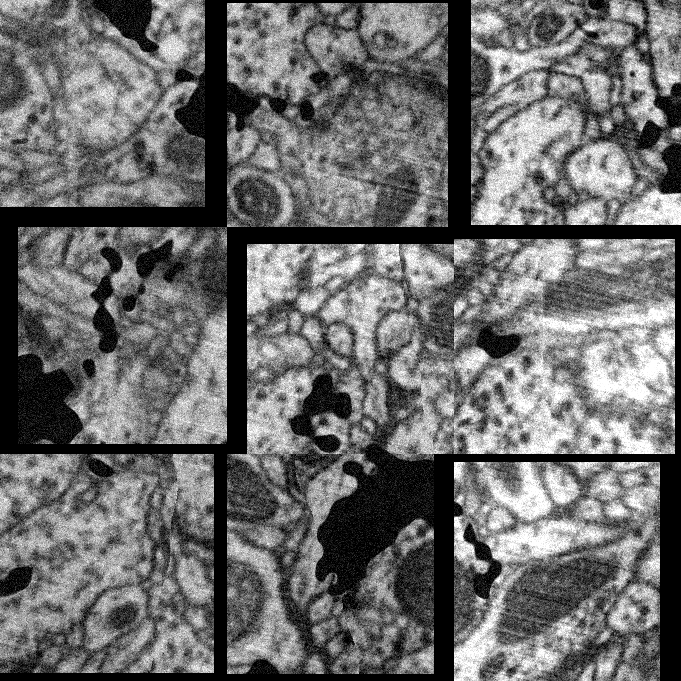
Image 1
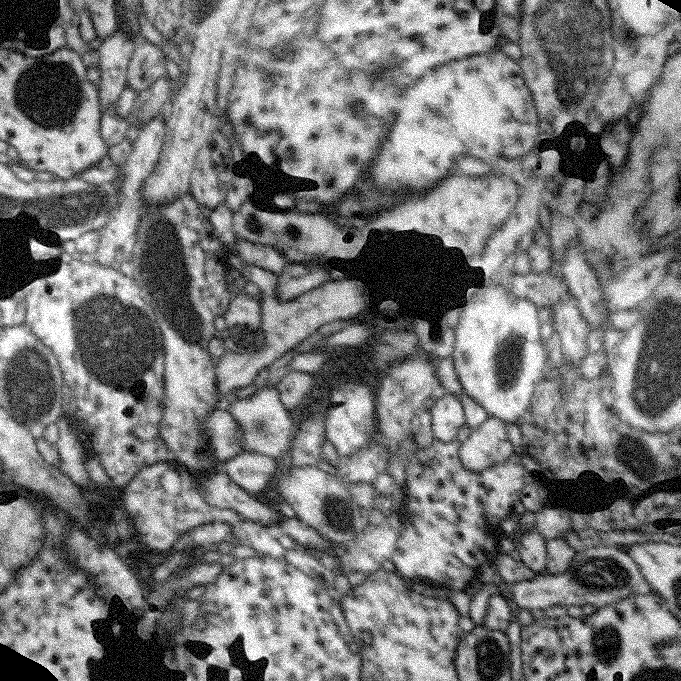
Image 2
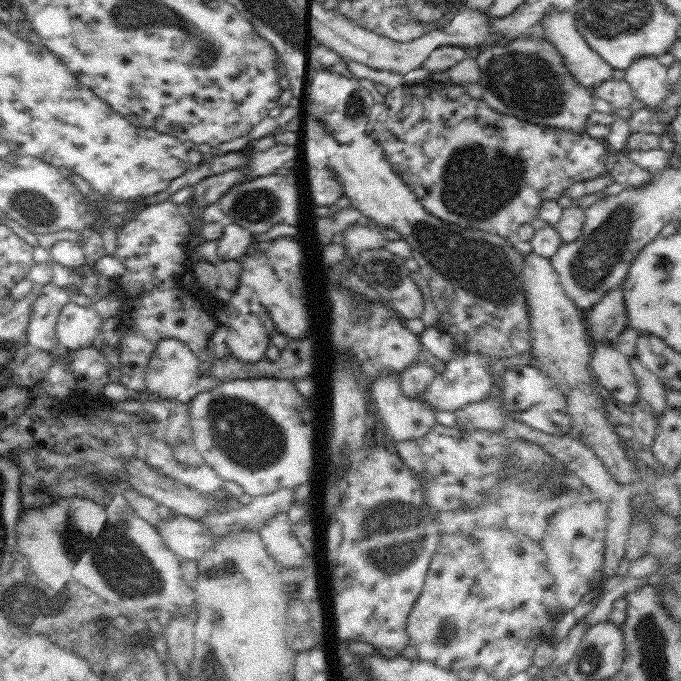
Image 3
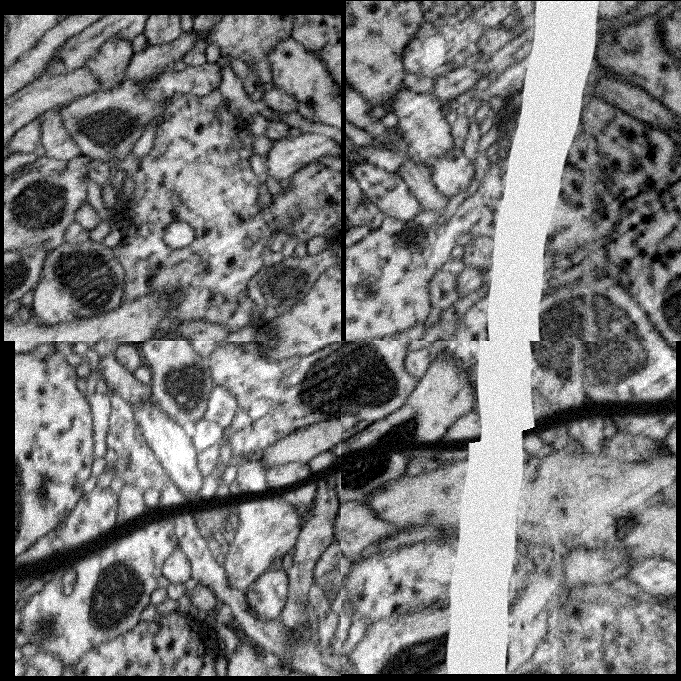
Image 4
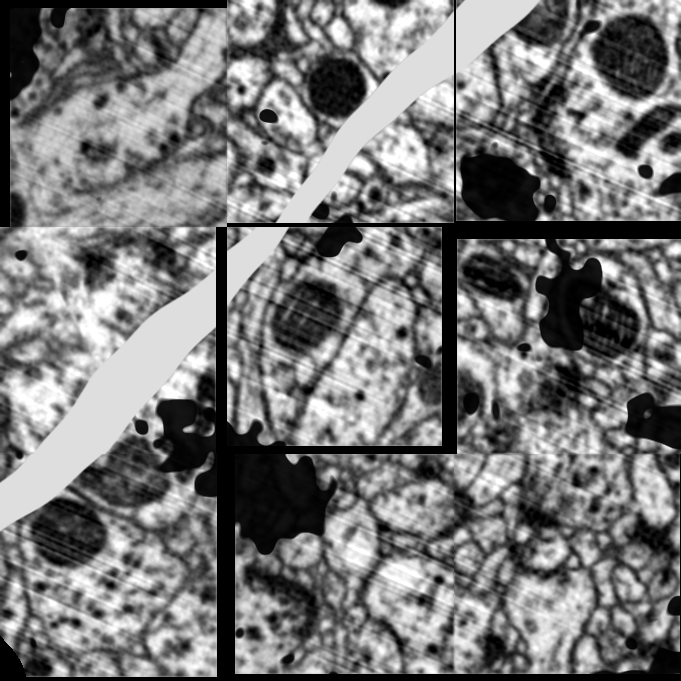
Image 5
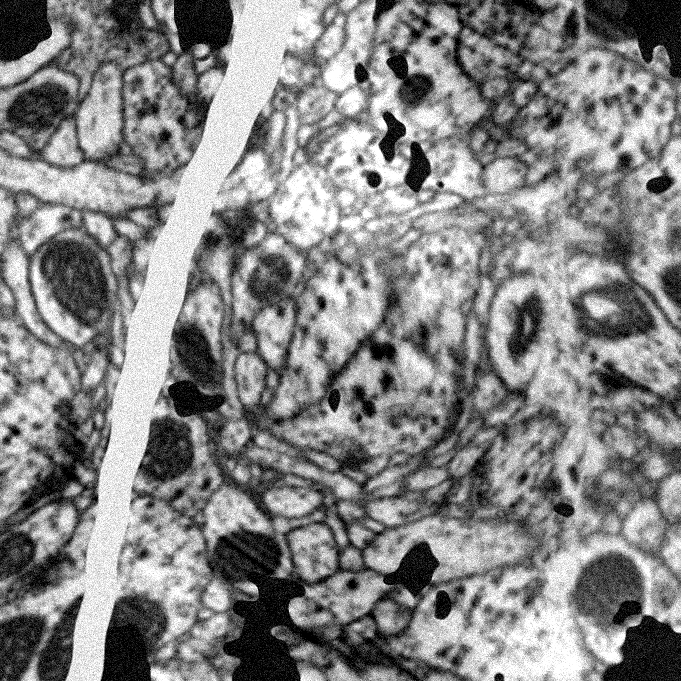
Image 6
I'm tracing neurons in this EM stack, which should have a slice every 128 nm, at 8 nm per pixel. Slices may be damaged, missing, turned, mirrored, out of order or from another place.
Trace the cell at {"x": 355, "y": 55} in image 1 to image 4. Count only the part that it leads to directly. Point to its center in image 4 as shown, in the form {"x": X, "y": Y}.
{"x": 268, "y": 528}

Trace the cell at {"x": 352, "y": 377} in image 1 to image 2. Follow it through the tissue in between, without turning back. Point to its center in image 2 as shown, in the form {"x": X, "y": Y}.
{"x": 261, "y": 539}

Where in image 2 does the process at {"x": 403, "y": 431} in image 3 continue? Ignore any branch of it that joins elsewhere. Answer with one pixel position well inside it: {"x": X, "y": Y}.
{"x": 303, "y": 277}

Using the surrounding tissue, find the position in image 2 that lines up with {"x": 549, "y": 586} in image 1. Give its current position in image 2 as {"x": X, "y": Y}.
{"x": 153, "y": 240}

